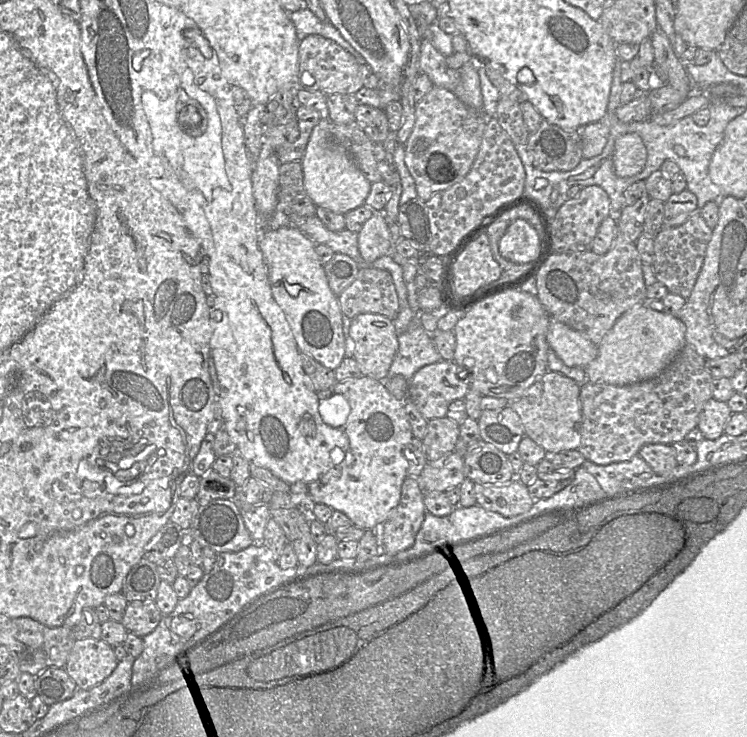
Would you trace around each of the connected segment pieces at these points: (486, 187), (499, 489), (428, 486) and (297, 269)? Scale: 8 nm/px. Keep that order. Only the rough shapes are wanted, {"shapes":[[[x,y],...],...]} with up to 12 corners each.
{"shapes":[[[487,118],[460,182],[425,202],[442,257],[496,210],[523,199],[515,145]],[[517,479],[475,484],[476,505],[513,517],[534,500]],[[451,452],[428,462],[419,479],[423,495],[459,487],[464,457]],[[262,230],[272,296],[299,352],[335,371],[343,314],[315,245]]]}

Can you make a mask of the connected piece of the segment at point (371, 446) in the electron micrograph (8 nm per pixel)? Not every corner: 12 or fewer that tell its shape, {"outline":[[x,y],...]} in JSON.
{"outline":[[385,381],[336,382],[349,448],[312,501],[357,528],[399,504],[414,436]]}

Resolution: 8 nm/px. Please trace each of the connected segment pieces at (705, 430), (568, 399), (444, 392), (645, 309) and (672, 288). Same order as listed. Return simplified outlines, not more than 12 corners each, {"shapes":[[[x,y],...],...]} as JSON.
{"shapes":[[[711,398],[696,428],[704,439],[724,433],[731,415],[726,402]],[[547,371],[510,406],[548,454],[576,450],[581,385]],[[454,361],[422,367],[408,400],[423,418],[446,417],[470,390],[471,375]],[[645,304],[625,312],[587,382],[657,377],[685,347],[685,324]],[[695,211],[654,240],[652,269],[688,299],[712,229]]]}

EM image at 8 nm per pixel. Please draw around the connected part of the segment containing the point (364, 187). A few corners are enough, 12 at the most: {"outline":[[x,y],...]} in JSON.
{"outline":[[313,128],[300,163],[313,204],[345,215],[364,205],[371,183]]}

